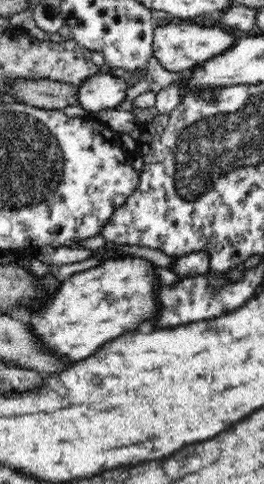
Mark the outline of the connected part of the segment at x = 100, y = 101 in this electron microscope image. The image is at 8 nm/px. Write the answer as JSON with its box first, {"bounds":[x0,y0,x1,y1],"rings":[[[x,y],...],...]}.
{"bounds":[78,69,129,112],"rings":[[[106,69],[87,77],[78,86],[79,105],[89,112],[116,108],[125,101],[129,91],[129,85],[125,79],[109,74]]]}

